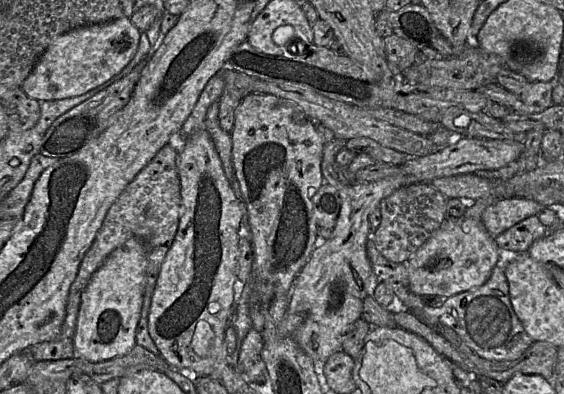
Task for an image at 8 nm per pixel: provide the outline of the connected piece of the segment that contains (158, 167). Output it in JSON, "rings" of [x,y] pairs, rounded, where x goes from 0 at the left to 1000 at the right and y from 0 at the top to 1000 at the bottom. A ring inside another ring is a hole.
{"rings":[[[300,365],[289,371],[273,401],[223,472],[191,530],[181,571],[151,650],[121,746],[117,797],[108,838],[119,838],[121,858],[131,858],[144,749],[165,695],[188,655],[232,604],[255,609],[262,627],[254,774],[241,840],[241,873],[284,901],[262,843],[262,802],[278,701],[294,645],[312,596],[323,541],[319,457],[312,424],[316,386]]]}

